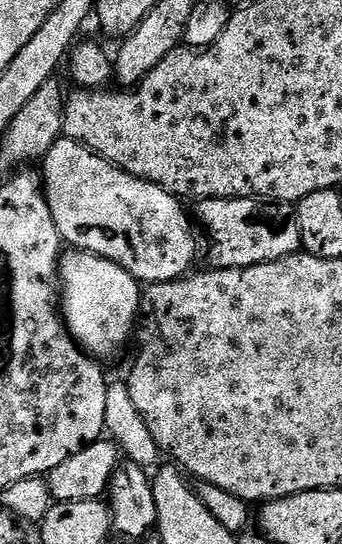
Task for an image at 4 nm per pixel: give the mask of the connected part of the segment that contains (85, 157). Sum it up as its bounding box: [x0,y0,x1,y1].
[42,135,197,283]

